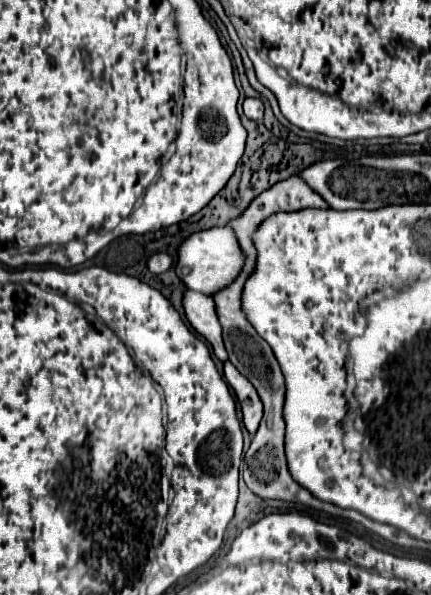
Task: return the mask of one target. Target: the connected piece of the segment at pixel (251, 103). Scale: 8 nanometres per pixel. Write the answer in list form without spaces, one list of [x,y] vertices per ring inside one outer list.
[[[247,97],[243,101],[243,113],[253,121],[263,121],[263,103],[259,99]]]

